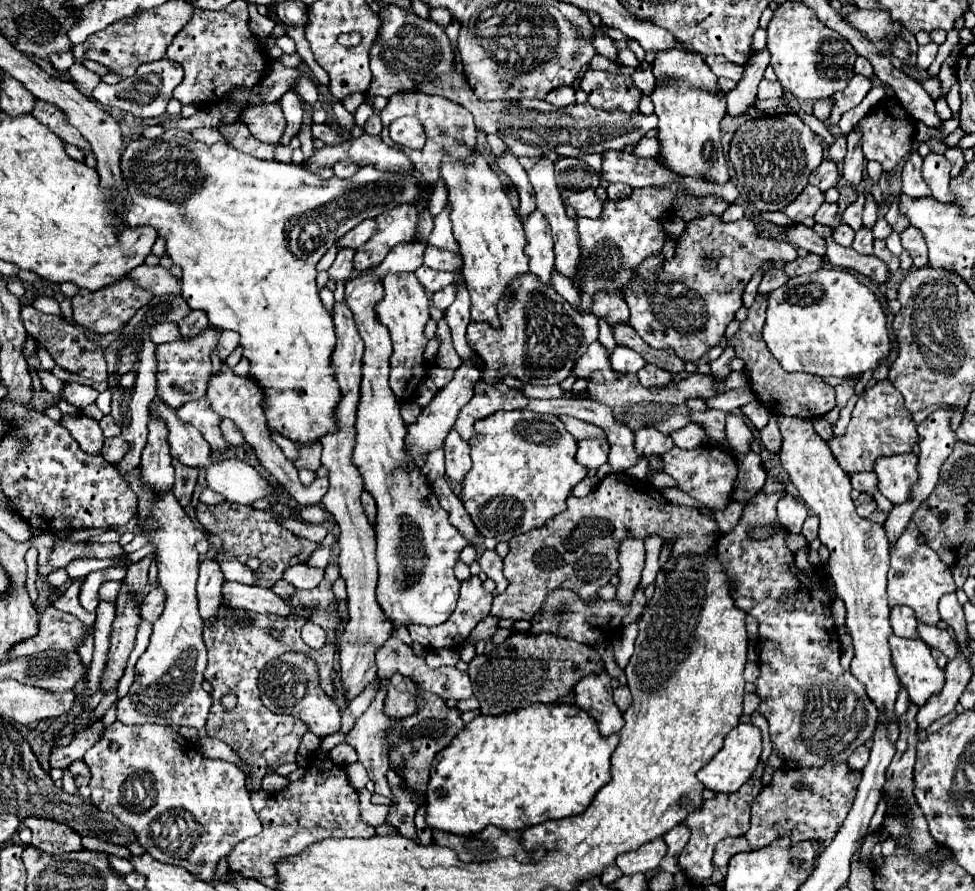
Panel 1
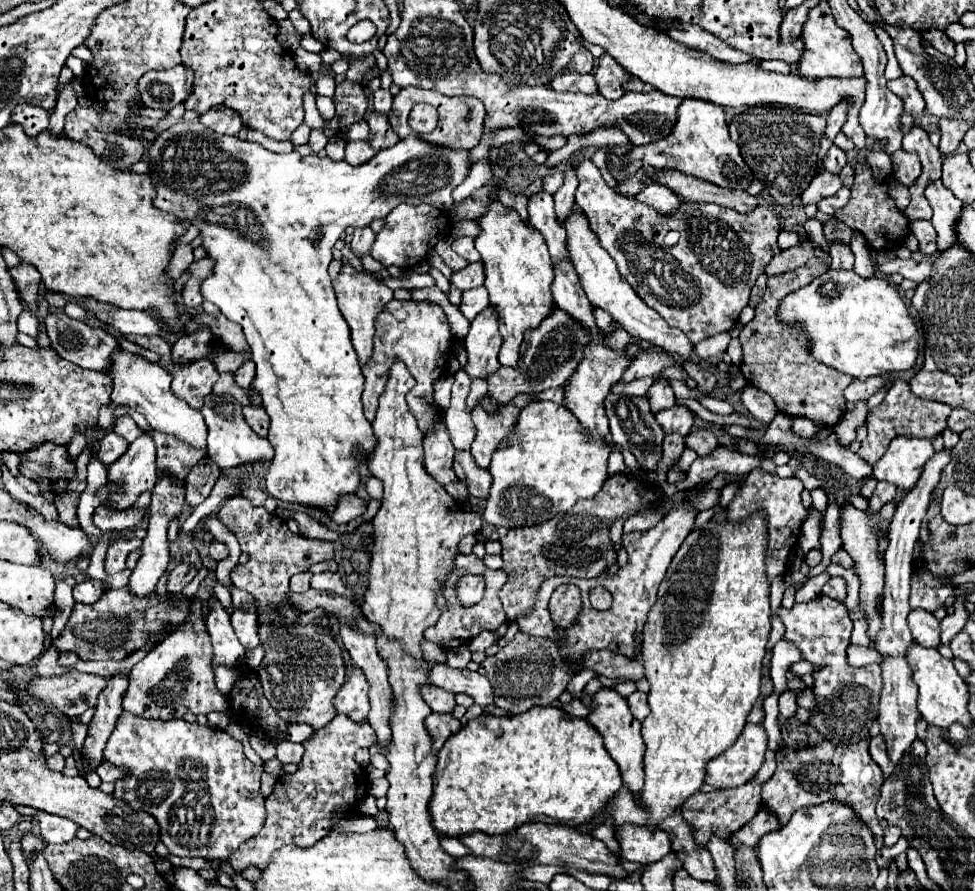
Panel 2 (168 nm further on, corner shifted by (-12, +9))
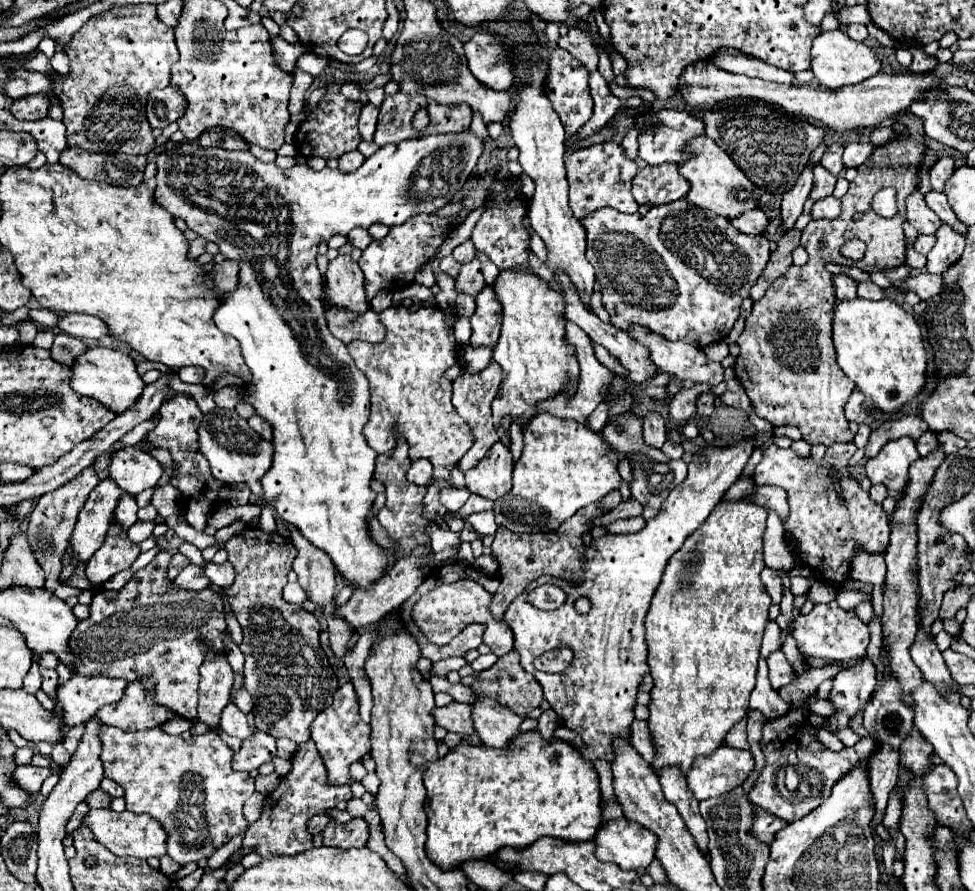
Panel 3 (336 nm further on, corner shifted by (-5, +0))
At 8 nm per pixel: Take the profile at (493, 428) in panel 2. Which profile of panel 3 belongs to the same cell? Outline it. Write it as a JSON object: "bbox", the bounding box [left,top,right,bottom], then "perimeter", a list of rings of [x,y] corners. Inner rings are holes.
{"bbox":[465,443,513,501],"perimeter":[[[495,443],[487,455],[469,471],[465,471],[465,483],[471,493],[495,501],[511,487],[513,455],[505,443]]]}

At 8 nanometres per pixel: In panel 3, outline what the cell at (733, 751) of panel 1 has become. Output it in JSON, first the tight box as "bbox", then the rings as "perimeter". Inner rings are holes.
{"bbox":[685,745,755,801],"perimeter":[[[723,745],[709,755],[709,759],[697,759],[697,763],[693,763],[693,771],[685,777],[693,795],[703,801],[739,787],[749,777],[753,767],[755,761],[751,751]]]}

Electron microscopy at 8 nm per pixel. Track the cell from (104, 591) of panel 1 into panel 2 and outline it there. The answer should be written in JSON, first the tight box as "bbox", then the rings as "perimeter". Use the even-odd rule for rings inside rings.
{"bbox":[104,538,140,574],"perimeter":[[[118,538],[114,540],[110,546],[108,546],[108,554],[106,554],[106,562],[104,562],[104,568],[108,574],[114,574],[114,572],[122,572],[126,568],[126,556],[140,548],[140,538]]]}

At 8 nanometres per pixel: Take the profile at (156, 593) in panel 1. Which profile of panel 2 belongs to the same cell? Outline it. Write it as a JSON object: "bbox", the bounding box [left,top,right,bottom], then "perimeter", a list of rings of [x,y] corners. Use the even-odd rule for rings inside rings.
{"bbox":[168,562,196,592],"perimeter":[[[186,562],[178,564],[178,566],[168,574],[168,592],[180,592],[194,576],[196,576],[196,570],[194,570],[190,564],[186,564]]]}

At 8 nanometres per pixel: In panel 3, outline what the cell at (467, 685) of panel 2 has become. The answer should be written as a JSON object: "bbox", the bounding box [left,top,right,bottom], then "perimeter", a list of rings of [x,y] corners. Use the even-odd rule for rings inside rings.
{"bbox":[471,695,523,747],"perimeter":[[[479,695],[471,705],[473,727],[481,741],[489,747],[505,747],[519,735],[519,723],[523,721],[513,711],[501,707],[497,701]]]}

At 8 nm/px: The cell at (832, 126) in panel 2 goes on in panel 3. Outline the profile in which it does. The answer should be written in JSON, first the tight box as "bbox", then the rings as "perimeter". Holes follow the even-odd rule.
{"bbox":[781,163,817,229],"perimeter":[[[809,163],[803,169],[803,173],[801,173],[797,185],[795,185],[795,189],[791,189],[791,191],[787,191],[783,195],[783,201],[781,201],[781,219],[783,219],[783,227],[785,229],[793,229],[797,217],[803,213],[803,203],[807,201],[809,191],[813,187],[813,169],[815,167],[817,167],[817,163]]]}

